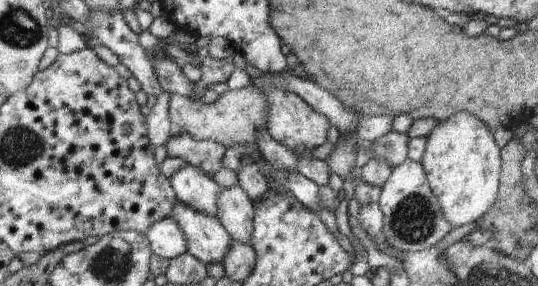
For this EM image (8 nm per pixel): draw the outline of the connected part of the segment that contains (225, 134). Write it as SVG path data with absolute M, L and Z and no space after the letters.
M251 84L242 89L228 90L220 96L215 103L205 105L200 100L171 94L169 120L195 140L217 141L225 150L233 145L245 145L253 149L257 146L259 129L266 129L268 125L267 99Z

